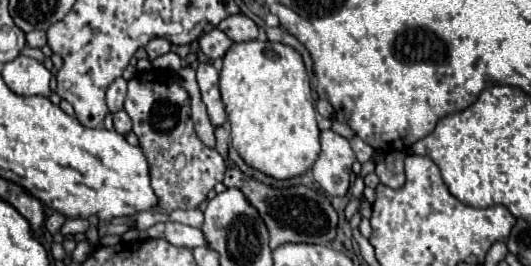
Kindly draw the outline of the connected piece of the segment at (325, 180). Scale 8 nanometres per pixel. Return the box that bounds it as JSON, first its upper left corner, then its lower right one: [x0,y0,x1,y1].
[313,131,355,197]

